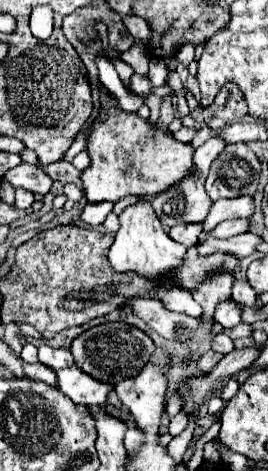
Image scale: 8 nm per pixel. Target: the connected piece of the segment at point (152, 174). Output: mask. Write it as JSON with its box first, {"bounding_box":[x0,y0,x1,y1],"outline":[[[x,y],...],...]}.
{"bounding_box":[82,87,194,203],"outline":[[[102,87],[102,109],[88,133],[88,153],[92,165],[82,173],[84,197],[88,203],[116,203],[126,195],[154,197],[160,191],[176,185],[192,171],[194,149],[188,143],[178,143],[170,133],[156,131],[154,125],[134,113],[116,109],[116,99]]]}

